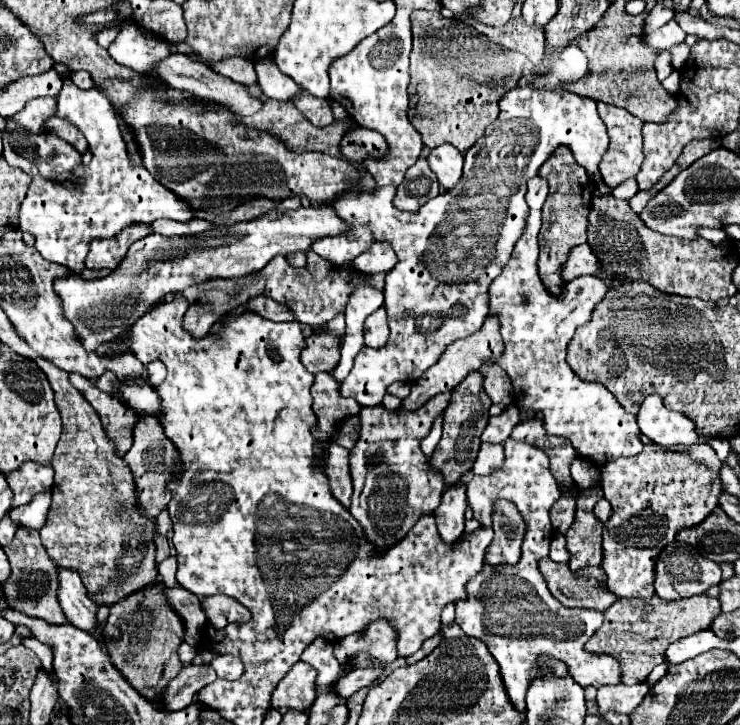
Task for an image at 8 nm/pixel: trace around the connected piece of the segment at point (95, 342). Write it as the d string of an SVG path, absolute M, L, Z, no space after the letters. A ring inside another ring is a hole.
M321 204L321 206L297 208L297 210L285 210L285 212L271 210L271 212L261 214L249 222L215 226L215 228L201 232L201 234L195 234L195 236L167 238L163 234L151 234L151 236L135 242L127 250L127 254L123 256L119 266L115 270L111 270L105 278L83 280L79 274L63 276L63 278L55 280L55 294L61 298L63 314L75 326L75 334L83 340L83 348L87 348L87 352L95 352L99 344L119 338L119 334L123 330L129 330L131 324L135 324L137 318L141 318L147 312L147 308L155 306L157 302L161 302L165 298L181 294L181 292L185 292L193 286L199 286L203 282L209 282L209 280L241 278L241 276L259 272L277 254L287 256L289 252L297 252L297 250L307 252L315 240L325 238L325 236L335 236L335 234L341 234L345 230L347 230L347 224L335 216L335 210L329 204Z

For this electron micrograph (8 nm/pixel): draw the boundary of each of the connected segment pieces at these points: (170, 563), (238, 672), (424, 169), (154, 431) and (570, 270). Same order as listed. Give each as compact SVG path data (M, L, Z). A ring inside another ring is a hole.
M165 558L159 566L157 566L157 570L159 570L159 576L161 576L161 582L163 582L163 586L165 588L175 588L177 586L177 582L175 582L175 572L177 572L177 560L175 558Z
M218 655L210 664L217 676L225 680L239 680L239 676L243 676L245 672L243 662L237 656Z
M423 148L417 164L407 170L405 180L397 186L397 194L393 198L397 210L417 212L427 200L439 194L439 180L427 164L427 154L429 148Z
M143 416L137 422L133 434L135 434L135 444L125 454L125 460L131 468L131 474L135 476L139 510L143 512L143 516L153 520L155 514L159 514L171 500L171 492L169 492L169 482L173 476L171 468L173 468L173 462L179 464L179 454L177 454L177 448L171 444L171 440L167 440L167 436L163 434L163 428L155 420L155 416Z
M581 244L581 246L573 248L573 252L563 268L563 278L575 280L585 274L599 276L599 272L603 272L603 268L599 268L599 258L595 256L595 252L591 252L589 244Z

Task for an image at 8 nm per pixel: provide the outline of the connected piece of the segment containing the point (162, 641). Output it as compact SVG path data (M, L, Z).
M159 584L143 588L139 594L131 594L123 602L111 606L107 624L103 628L103 636L107 636L103 644L111 656L111 662L115 662L121 676L127 678L127 682L139 694L143 694L143 698L153 702L155 708L163 708L163 688L167 688L167 684L183 668L177 656L177 648L183 642L183 622L171 610L159 588L163 586Z

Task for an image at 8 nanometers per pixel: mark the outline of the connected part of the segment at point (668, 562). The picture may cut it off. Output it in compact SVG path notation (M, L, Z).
M679 542L667 546L661 552L657 566L655 566L655 572L657 572L655 594L663 600L681 600L681 598L697 596L697 594L703 594L721 582L719 564L703 558L699 552L695 552L695 548L691 548L687 544L679 544Z

